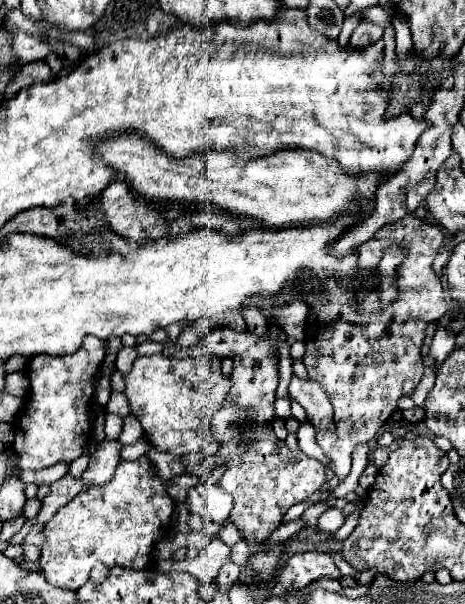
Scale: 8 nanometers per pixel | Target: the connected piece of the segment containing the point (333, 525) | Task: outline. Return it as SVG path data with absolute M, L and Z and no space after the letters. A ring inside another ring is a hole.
M331 508L331 510L327 510L327 512L319 518L319 530L333 534L337 528L343 526L343 522L345 522L345 514L343 514L343 510L339 510L339 508Z

